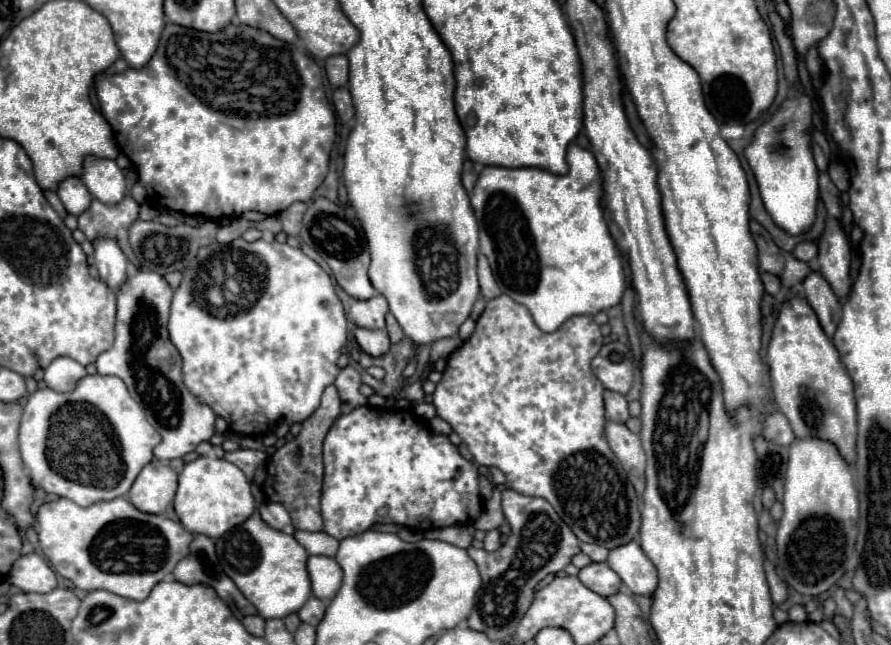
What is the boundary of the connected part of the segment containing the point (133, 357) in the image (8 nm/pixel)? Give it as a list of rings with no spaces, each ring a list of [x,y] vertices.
[[[147,270],[129,274],[117,290],[115,342],[95,362],[99,374],[121,378],[133,400],[145,408],[149,422],[163,438],[153,450],[155,458],[159,460],[183,458],[185,454],[193,452],[201,442],[207,442],[215,434],[217,420],[215,412],[207,404],[201,404],[183,384],[183,360],[167,332],[171,300],[173,288],[161,274]]]

